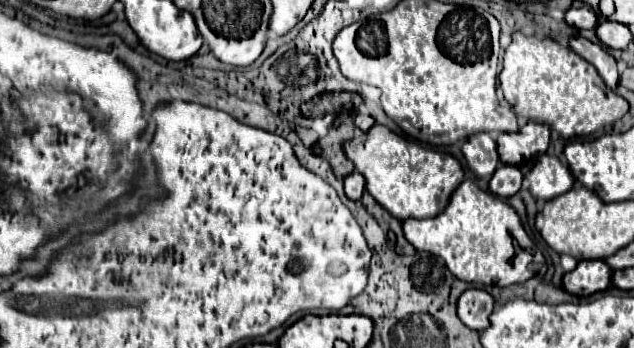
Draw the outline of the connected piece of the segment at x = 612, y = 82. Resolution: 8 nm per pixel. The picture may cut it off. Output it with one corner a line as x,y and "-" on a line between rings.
574,37
570,41
572,49
582,57
586,59
588,63
592,63
596,67
596,71
600,73
600,77
604,79
604,83
610,87
610,89
616,89
618,87
618,71
616,71
616,61
614,57
602,49
600,45
584,39
584,37

